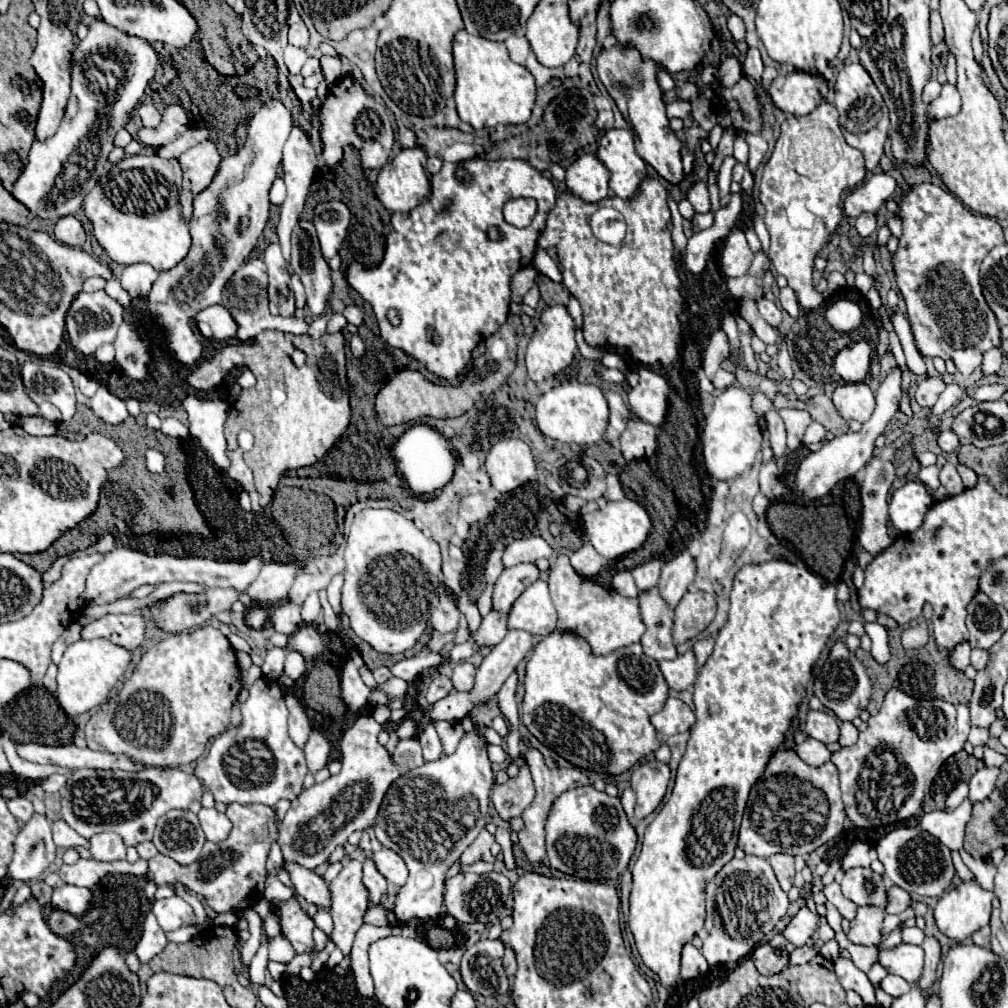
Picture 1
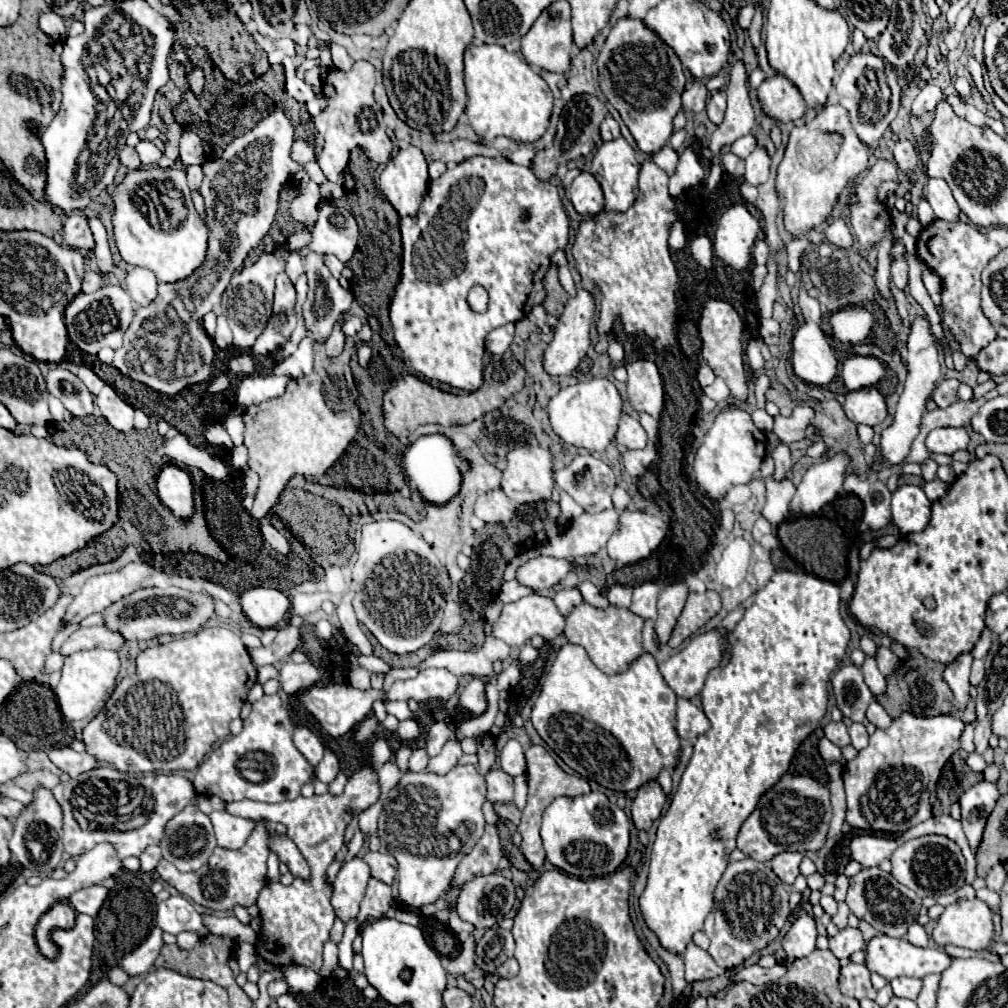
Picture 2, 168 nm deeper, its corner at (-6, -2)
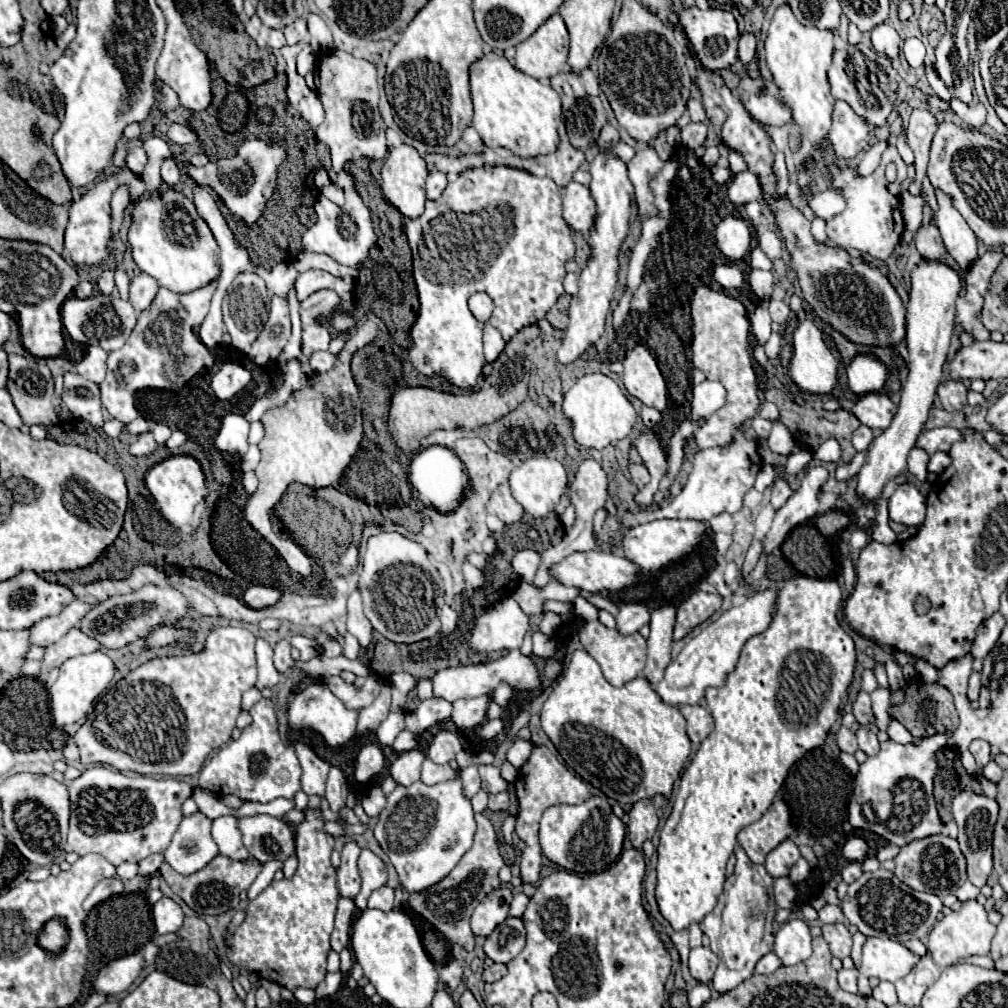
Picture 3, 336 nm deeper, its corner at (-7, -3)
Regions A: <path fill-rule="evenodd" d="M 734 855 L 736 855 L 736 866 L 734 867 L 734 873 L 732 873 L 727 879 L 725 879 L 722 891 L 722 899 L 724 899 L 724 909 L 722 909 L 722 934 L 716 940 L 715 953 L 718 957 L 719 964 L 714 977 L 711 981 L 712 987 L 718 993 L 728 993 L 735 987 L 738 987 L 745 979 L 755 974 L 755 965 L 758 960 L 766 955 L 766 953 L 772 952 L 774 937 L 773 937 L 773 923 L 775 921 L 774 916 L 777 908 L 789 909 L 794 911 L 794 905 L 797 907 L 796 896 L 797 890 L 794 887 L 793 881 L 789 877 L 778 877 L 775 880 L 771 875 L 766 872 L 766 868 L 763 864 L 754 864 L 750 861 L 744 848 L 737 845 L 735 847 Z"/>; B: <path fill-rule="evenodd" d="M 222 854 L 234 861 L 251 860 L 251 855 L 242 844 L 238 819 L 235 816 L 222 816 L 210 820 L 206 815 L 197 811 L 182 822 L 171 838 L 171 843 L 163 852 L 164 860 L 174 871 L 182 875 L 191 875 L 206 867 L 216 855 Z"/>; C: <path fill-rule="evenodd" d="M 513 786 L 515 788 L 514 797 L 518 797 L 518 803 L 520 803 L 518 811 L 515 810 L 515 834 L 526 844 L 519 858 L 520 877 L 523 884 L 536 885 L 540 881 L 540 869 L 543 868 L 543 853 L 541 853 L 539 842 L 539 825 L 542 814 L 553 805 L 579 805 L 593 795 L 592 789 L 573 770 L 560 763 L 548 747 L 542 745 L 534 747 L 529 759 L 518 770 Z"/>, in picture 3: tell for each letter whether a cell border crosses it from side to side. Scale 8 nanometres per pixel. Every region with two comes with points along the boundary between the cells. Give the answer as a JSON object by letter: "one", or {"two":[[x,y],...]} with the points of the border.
{"A":{"two":[[775,880],[771,886],[771,893],[772,901],[777,907]]},"B":{"two":[[213,820],[211,822],[210,834],[219,853]]},"C":"one"}

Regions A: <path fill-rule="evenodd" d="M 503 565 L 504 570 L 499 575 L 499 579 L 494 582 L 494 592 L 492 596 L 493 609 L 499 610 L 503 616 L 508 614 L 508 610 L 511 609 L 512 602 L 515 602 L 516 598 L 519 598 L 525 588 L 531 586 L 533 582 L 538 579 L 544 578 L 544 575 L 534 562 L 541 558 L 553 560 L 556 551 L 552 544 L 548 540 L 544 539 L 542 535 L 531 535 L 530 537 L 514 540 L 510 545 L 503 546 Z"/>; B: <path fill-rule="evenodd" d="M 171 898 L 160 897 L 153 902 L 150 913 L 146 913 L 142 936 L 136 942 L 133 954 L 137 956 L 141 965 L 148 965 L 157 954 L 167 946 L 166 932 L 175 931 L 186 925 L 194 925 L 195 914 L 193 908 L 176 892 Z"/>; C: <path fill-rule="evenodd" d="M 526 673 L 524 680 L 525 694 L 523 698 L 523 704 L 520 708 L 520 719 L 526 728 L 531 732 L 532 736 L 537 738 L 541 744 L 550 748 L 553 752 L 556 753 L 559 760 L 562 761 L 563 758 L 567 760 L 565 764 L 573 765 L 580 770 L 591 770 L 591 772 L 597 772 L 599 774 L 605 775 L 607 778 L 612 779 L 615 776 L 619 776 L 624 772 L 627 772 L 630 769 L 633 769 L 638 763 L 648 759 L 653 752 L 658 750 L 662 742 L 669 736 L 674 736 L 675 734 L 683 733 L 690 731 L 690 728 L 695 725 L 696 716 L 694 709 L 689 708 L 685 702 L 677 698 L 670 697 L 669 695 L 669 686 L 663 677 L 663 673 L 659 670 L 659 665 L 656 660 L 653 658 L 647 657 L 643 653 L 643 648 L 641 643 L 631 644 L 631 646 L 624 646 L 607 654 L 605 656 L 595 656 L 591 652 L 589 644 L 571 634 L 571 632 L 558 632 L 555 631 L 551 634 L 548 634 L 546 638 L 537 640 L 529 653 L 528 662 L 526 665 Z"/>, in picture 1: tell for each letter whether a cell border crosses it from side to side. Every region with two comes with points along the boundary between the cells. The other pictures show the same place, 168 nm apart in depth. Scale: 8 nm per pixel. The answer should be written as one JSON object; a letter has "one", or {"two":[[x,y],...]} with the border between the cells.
{"A":{"two":[[533,563],[520,562],[504,568]]},"B":{"two":[[150,913],[154,915],[156,922],[165,933]]},"C":{"two":[[669,696],[665,700],[664,705],[650,718],[652,726],[663,740]]}}

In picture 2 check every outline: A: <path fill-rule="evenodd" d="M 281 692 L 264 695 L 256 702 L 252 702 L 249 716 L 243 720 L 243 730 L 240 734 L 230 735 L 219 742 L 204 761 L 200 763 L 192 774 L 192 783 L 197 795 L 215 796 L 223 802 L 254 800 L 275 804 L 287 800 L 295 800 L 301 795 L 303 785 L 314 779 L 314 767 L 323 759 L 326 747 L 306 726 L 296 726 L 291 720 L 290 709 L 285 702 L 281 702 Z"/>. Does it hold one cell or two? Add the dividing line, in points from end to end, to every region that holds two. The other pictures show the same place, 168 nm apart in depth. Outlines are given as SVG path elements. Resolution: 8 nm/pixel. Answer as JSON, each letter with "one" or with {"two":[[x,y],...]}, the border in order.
{"A":{"two":[[296,726],[292,733],[292,741],[298,751],[314,766]]}}

